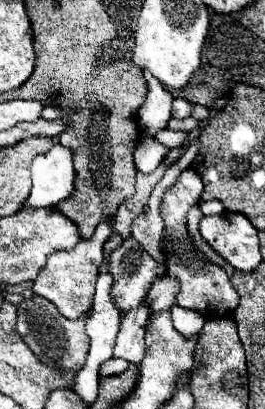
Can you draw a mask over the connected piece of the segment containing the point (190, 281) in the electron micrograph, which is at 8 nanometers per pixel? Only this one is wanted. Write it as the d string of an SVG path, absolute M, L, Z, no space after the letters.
M187 168L181 172L181 176L173 184L173 188L165 194L165 200L161 206L161 216L165 220L163 254L165 254L165 262L167 262L167 274L181 282L181 290L179 290L177 298L187 300L187 306L183 306L183 308L193 308L193 310L199 310L201 314L211 312L211 318L221 318L227 314L231 316L231 312L239 304L239 294L231 286L225 270L211 264L201 252L197 252L187 234L185 218L187 218L189 208L201 202L201 190L203 190L203 182L201 182L199 174L191 168Z

